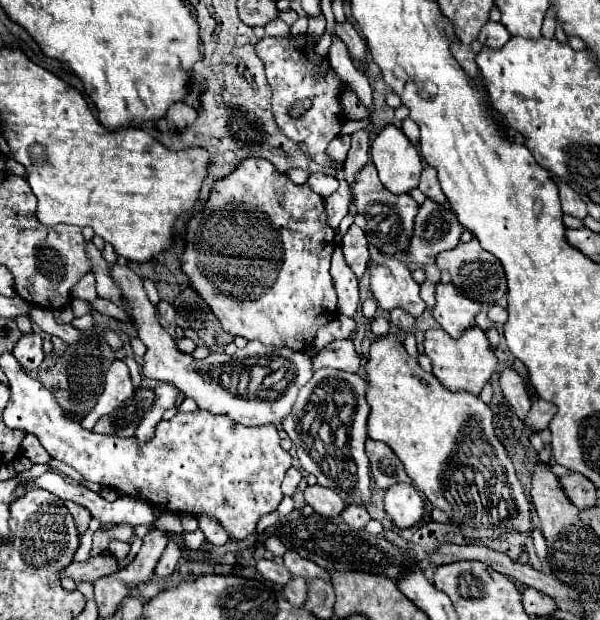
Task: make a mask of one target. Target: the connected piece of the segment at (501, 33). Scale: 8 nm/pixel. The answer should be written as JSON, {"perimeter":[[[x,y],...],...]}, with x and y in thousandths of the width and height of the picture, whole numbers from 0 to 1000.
{"perimeter":[[[825,34],[808,37],[808,44],[798,53],[798,66],[815,76],[838,76],[838,69],[845,69],[848,63],[852,63],[852,56],[848,56],[845,44],[838,37],[825,37]]]}

